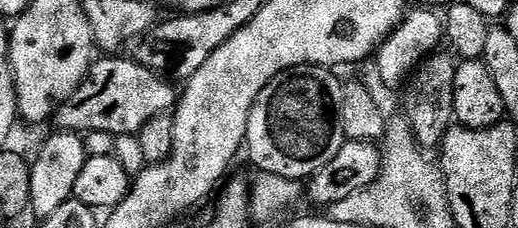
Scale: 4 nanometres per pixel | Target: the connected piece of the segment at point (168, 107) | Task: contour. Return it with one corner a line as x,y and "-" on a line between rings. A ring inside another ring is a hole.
121,58
94,59
84,82
78,86
75,94
71,94
71,98
67,98
65,103
57,109
55,121
57,120
56,127
58,129
78,134
86,134
85,132
106,132
109,138
131,136
140,132
141,127
151,118
164,116
174,111
179,99
179,92
178,89
172,88
174,85
166,77
157,76
132,58
126,58
126,60
117,59

